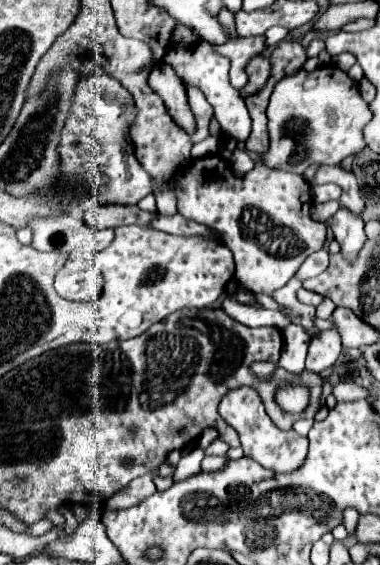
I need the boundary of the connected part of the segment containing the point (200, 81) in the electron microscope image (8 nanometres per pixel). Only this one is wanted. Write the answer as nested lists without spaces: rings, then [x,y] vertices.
[[[200,41],[194,49],[172,47],[172,51],[166,53],[164,63],[176,71],[176,75],[182,79],[183,84],[198,87],[208,97],[208,103],[214,107],[214,117],[218,119],[220,127],[224,127],[224,131],[228,131],[236,141],[246,141],[246,137],[250,135],[252,121],[244,105],[244,97],[240,95],[238,89],[230,85],[230,79],[228,79],[230,59],[218,55],[208,41]]]

